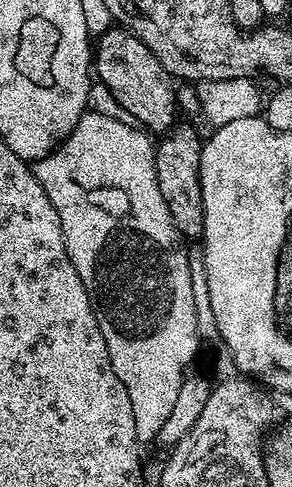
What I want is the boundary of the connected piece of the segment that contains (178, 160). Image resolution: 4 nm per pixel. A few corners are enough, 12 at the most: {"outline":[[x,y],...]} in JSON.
{"outline":[[176,124],[155,148],[157,184],[177,232],[203,237],[204,139]]}

